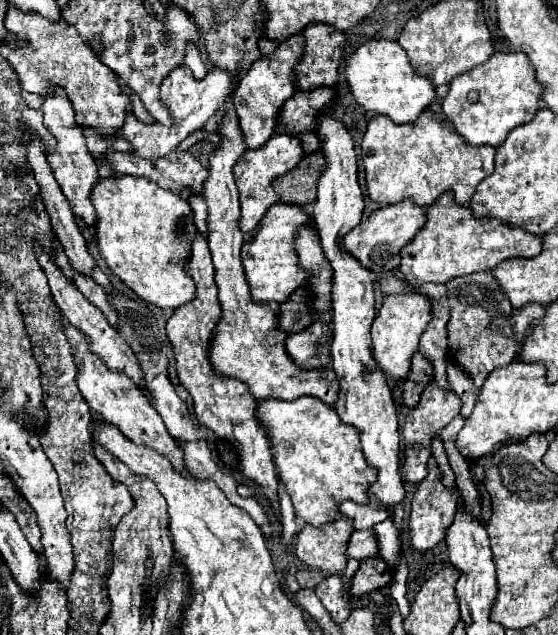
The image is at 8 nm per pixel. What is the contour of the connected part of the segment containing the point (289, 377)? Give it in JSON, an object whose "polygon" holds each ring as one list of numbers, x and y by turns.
{"polygon":[[228,96,220,108,224,112,222,122,218,126,218,146,208,156,208,178,204,182,202,198,208,206,208,244,214,258,216,268,216,286,218,286,218,300,222,306,220,322,216,324,216,330,212,332,210,340,210,366,218,376,240,380,248,386,248,392,254,394,256,400,294,400,300,396,316,396,324,404,334,404,338,394,338,382,332,368,320,368,320,370,300,370,296,364,288,360,288,354,284,352,284,338,286,332,278,330,276,312,270,308,270,304,256,304,250,298,248,282,242,276,242,260,240,260,240,248,244,242,244,234,238,228,240,218,240,204,238,204,238,188,234,184,232,166,236,160,244,154,246,144,242,140,242,132,238,126,238,116,234,112,232,96]]}

